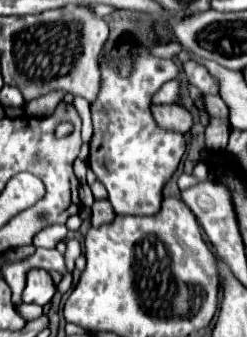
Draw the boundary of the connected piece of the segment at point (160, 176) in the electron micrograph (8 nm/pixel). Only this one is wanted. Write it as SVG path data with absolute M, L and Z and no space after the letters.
M128 33L128 37L120 37L114 43L114 51L118 57L130 61L130 75L124 79L118 73L118 63L116 59L108 59L102 67L102 83L96 99L90 103L90 113L92 113L92 125L94 125L94 135L90 139L90 167L96 175L96 179L106 187L108 191L108 201L112 203L114 213L118 215L156 215L162 205L162 187L164 183L172 177L176 171L184 151L186 151L186 141L184 135L172 129L160 127L154 117L152 117L152 95L168 81L178 79L180 75L180 65L174 59L158 59L152 55L148 45L142 45L138 35Z

